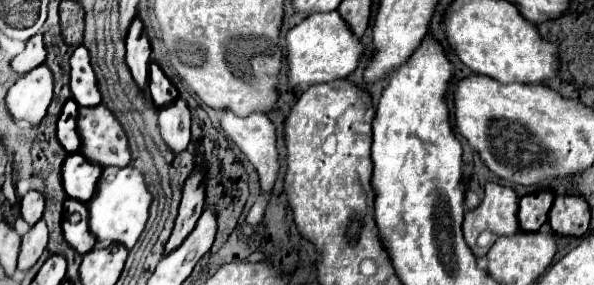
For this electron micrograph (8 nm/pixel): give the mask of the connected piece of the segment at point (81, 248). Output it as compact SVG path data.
M80 203L80 213L68 211L68 207L66 207L66 219L62 221L62 233L64 233L66 243L80 255L88 253L96 245L96 239L88 229L86 205Z

